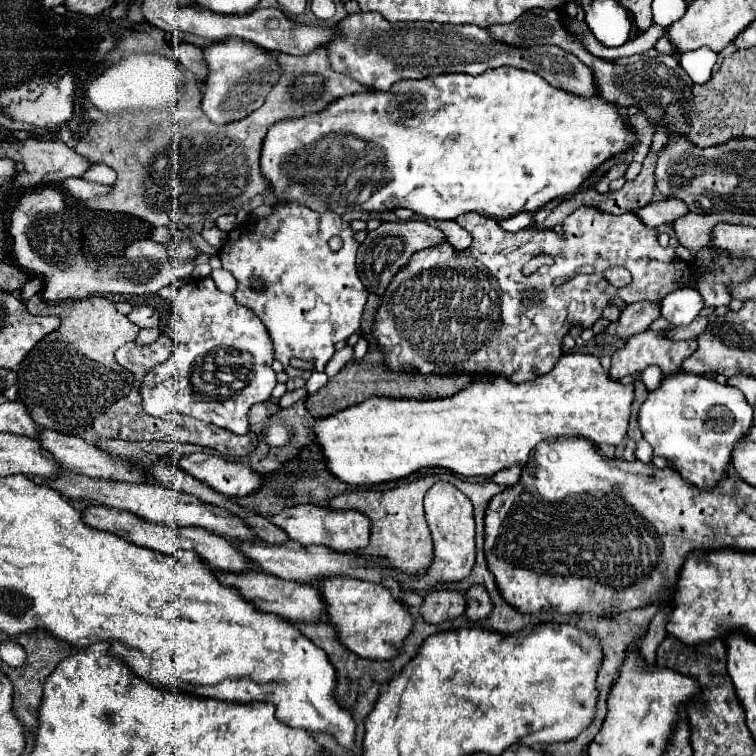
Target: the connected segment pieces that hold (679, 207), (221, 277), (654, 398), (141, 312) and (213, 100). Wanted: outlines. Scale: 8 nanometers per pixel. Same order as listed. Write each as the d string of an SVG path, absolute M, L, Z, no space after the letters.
M660 200L660 202L650 202L648 206L636 210L640 218L644 218L644 224L650 226L662 226L662 224L672 224L684 214L688 214L688 206L682 200Z
M212 270L212 280L216 282L216 286L222 290L222 292L228 292L228 294L234 294L236 292L236 278L228 272L228 270Z
M676 372L672 376L666 376L660 384L658 390L652 390L648 398L644 400L638 422L644 440L654 448L656 456L666 458L674 470L694 484L700 490L714 490L720 480L728 478L728 466L732 464L732 452L734 446L750 432L752 428L752 406L746 402L744 394L730 386L730 384L720 384L714 378L708 376L696 376L696 374L686 374L686 372Z
M136 306L136 308L128 314L128 318L130 318L138 328L154 328L154 326L158 326L158 322L160 322L158 312L156 312L154 308L150 308L150 306Z
M242 38L220 40L212 46L202 48L202 52L208 66L208 76L204 80L202 110L216 124L240 120L252 110L260 108L282 76L282 68L278 60L274 60L274 54L270 50Z

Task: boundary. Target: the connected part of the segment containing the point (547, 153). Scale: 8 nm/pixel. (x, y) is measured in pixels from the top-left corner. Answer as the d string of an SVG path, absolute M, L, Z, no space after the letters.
M502 66L488 70L480 76L468 76L468 74L440 74L440 76L428 76L422 80L400 80L396 86L392 86L390 92L382 90L366 90L360 94L342 96L334 102L330 102L324 110L300 116L300 118L286 118L284 122L274 122L268 128L268 134L264 136L264 148L260 152L260 170L268 178L268 184L272 186L272 192L278 202L298 202L302 206L308 206L310 210L332 210L334 214L346 214L346 212L384 212L394 208L410 208L414 214L420 214L428 220L454 220L460 214L466 212L478 212L494 220L506 220L518 212L534 212L536 208L542 208L546 202L554 198L562 198L568 194L574 194L576 188L610 156L620 154L628 150L634 142L634 134L624 128L624 122L616 110L614 104L606 102L604 98L582 98L568 94L564 90L552 88L544 78L540 78L534 72Z

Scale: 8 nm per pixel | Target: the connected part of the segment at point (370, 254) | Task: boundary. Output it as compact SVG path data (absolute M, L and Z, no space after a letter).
M406 220L406 222L384 222L378 230L374 232L368 232L366 240L360 244L358 248L358 274L360 274L360 280L364 282L364 286L382 296L386 286L390 284L392 276L408 264L410 256L422 248L428 248L428 246L434 246L434 244L440 244L444 242L444 234L422 222L422 220Z

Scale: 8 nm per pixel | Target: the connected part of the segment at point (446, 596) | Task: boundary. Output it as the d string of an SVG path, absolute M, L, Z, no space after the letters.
M434 590L424 598L420 608L422 616L430 624L440 624L462 616L466 610L466 598L456 590Z

